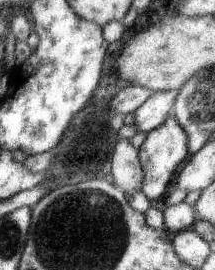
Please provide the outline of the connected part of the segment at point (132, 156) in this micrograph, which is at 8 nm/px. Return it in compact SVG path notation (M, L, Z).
M118 139L112 155L111 169L114 185L125 195L140 190L143 173L138 160L138 149L128 139Z

